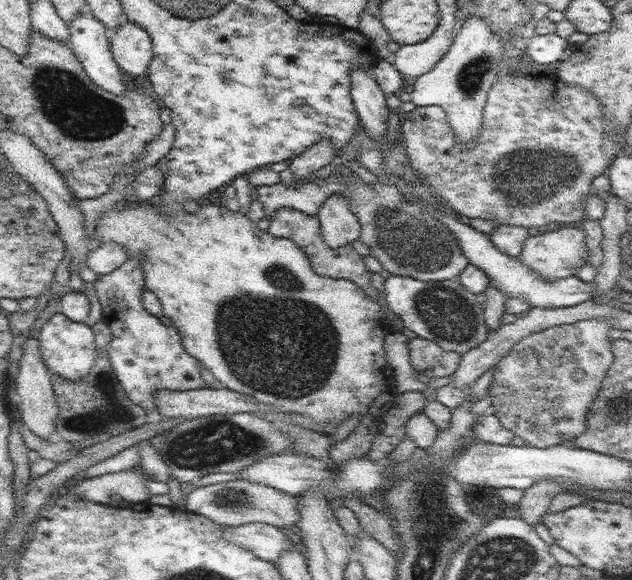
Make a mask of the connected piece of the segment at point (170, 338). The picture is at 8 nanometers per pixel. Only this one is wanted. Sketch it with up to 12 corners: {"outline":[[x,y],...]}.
{"outline":[[139,256],[94,282],[109,361],[148,414],[205,387],[175,326],[143,305]]}

